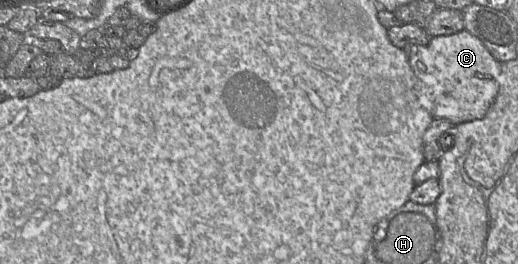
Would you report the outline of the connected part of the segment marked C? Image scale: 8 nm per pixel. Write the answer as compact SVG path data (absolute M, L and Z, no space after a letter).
M467 30L435 36L425 45L403 49L416 80L417 97L433 118L450 121L453 125L483 118L495 100L500 87L501 62L497 61L482 41Z

